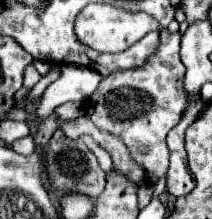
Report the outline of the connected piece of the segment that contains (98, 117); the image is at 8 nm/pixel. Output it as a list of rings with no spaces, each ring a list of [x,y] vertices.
[[[160,33],[160,47],[146,61],[146,65],[136,69],[122,69],[106,75],[92,97],[82,105],[84,115],[102,131],[118,135],[128,147],[132,159],[146,171],[152,179],[162,179],[168,171],[168,147],[166,133],[182,119],[186,109],[186,97],[182,97],[182,77],[184,65],[180,61],[180,33]]]

